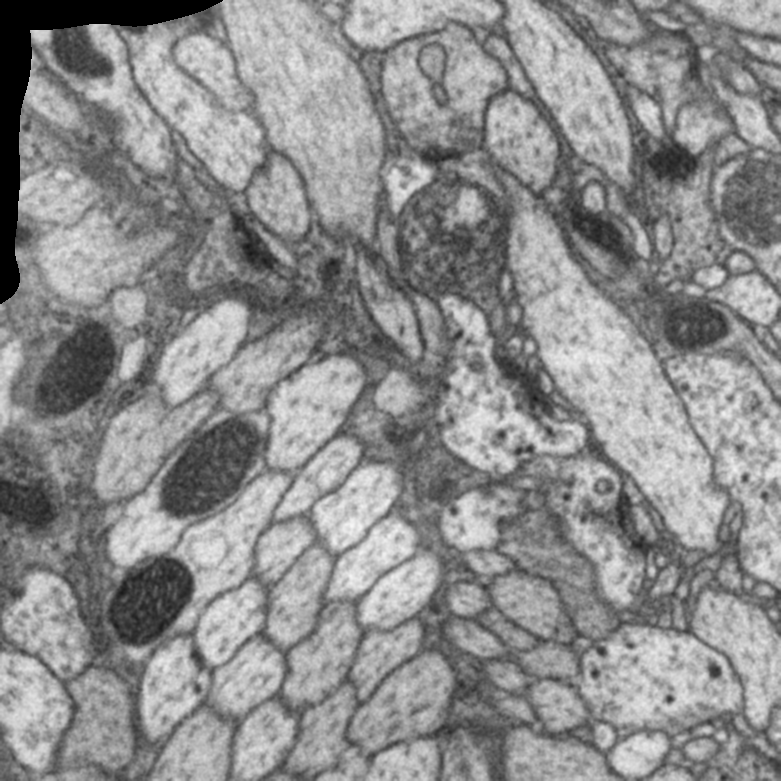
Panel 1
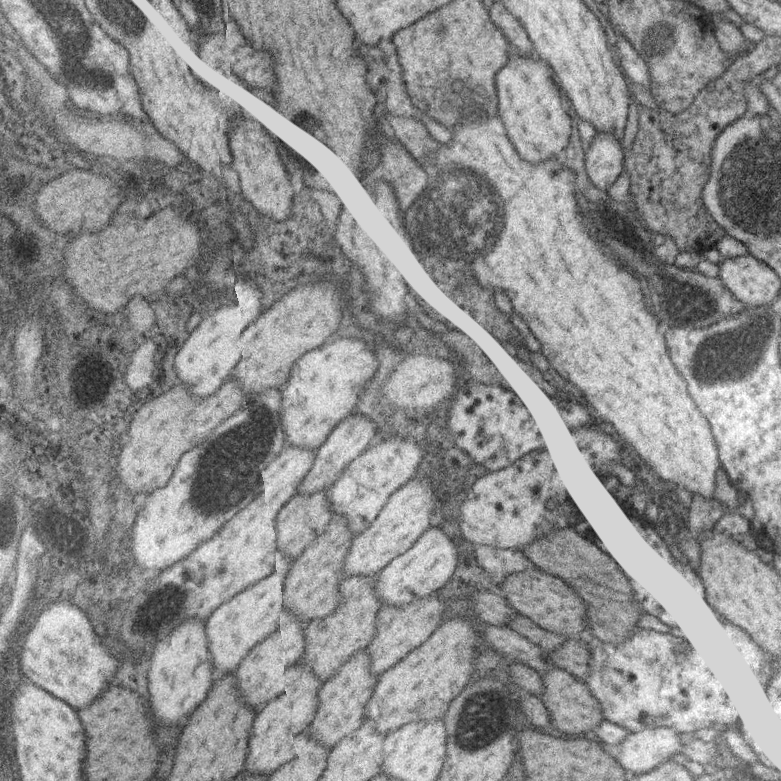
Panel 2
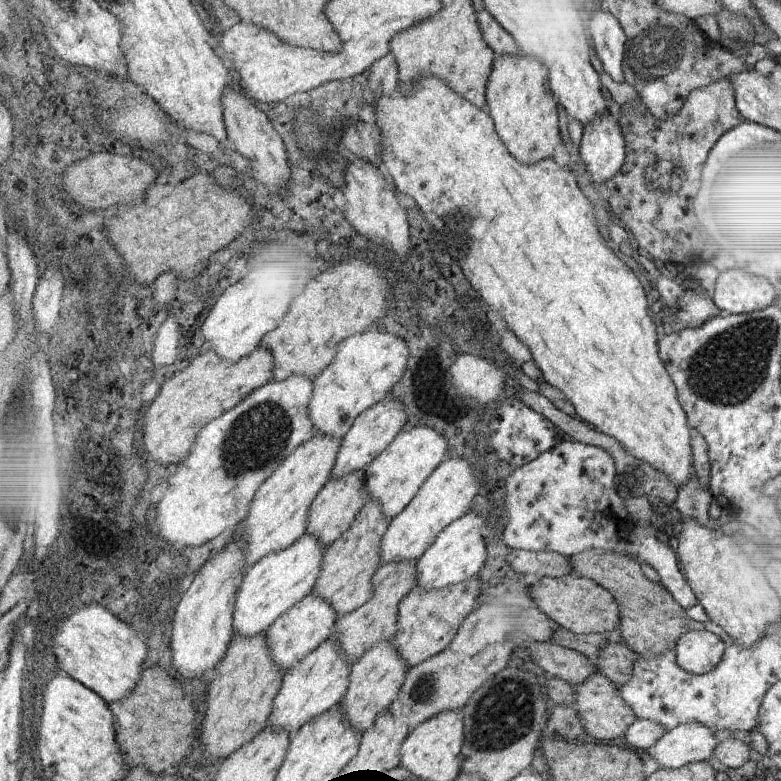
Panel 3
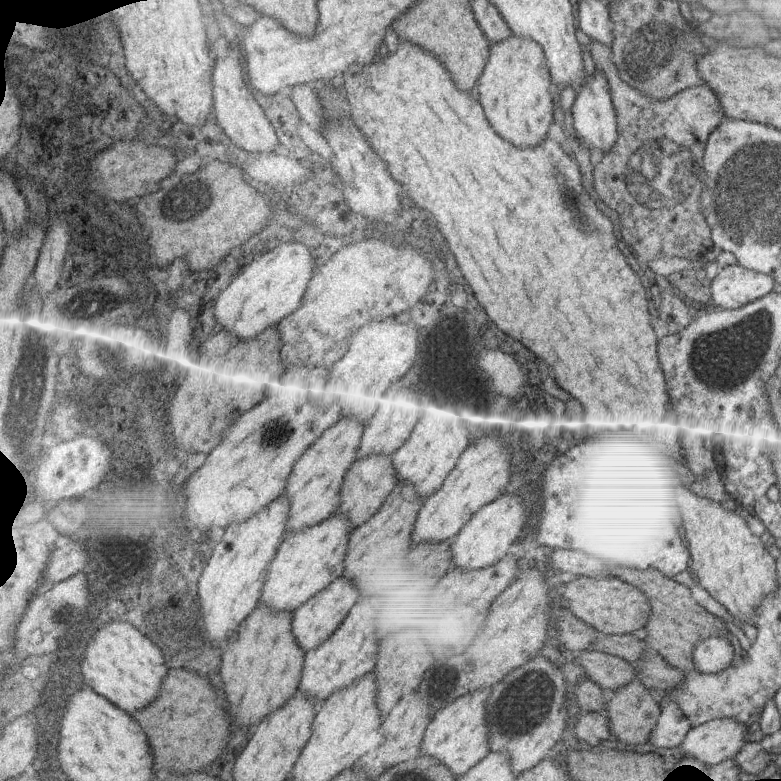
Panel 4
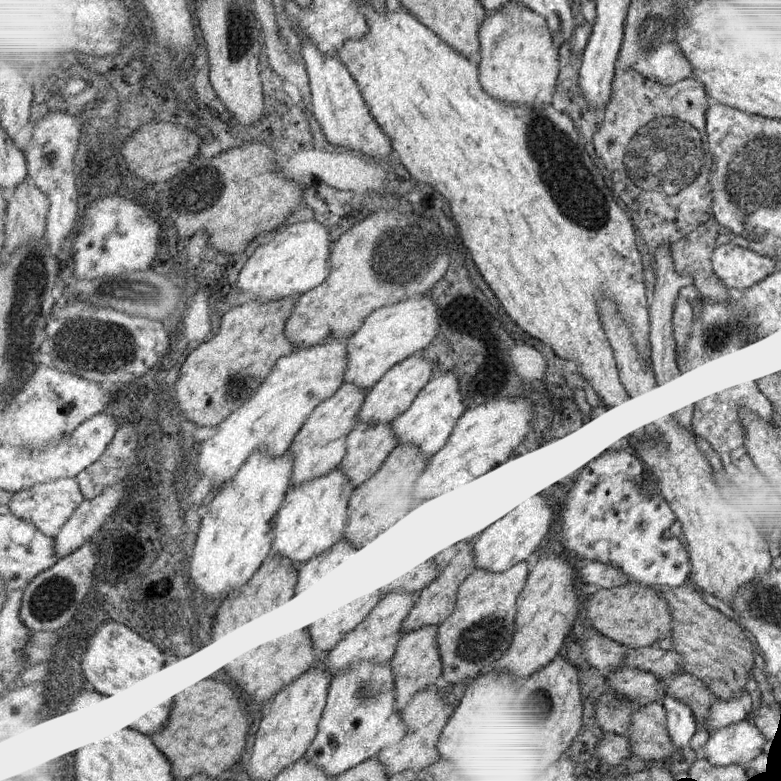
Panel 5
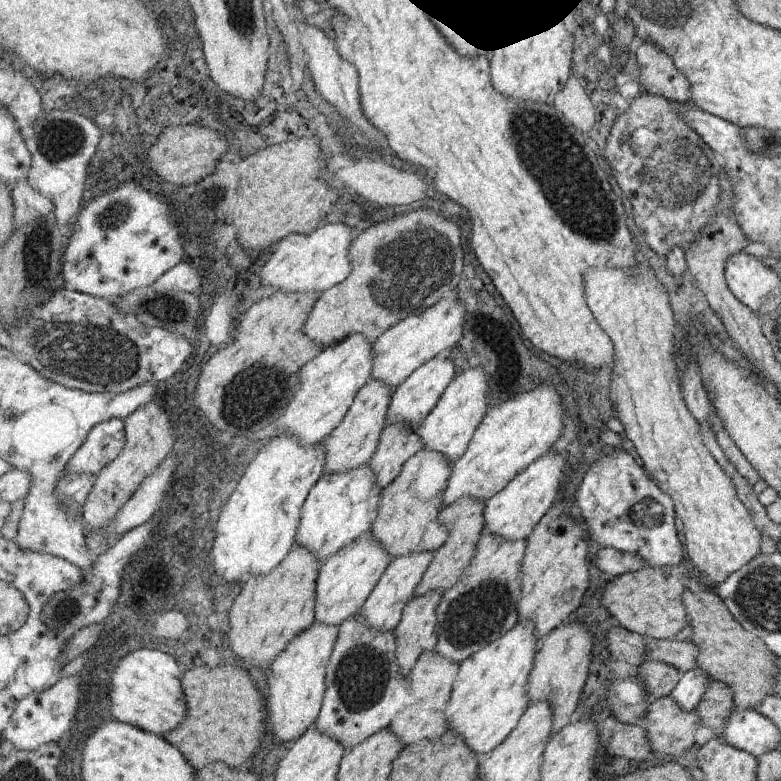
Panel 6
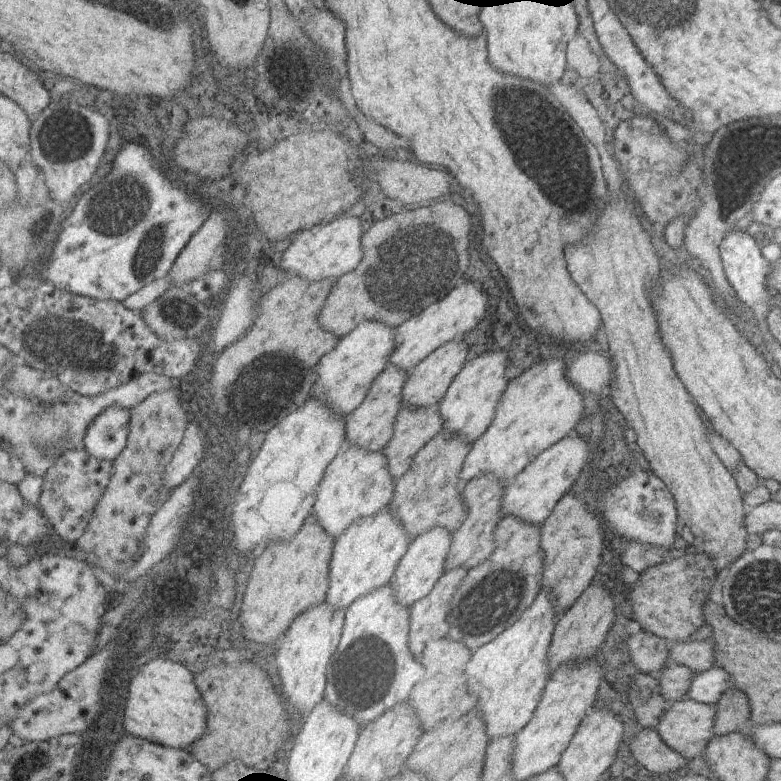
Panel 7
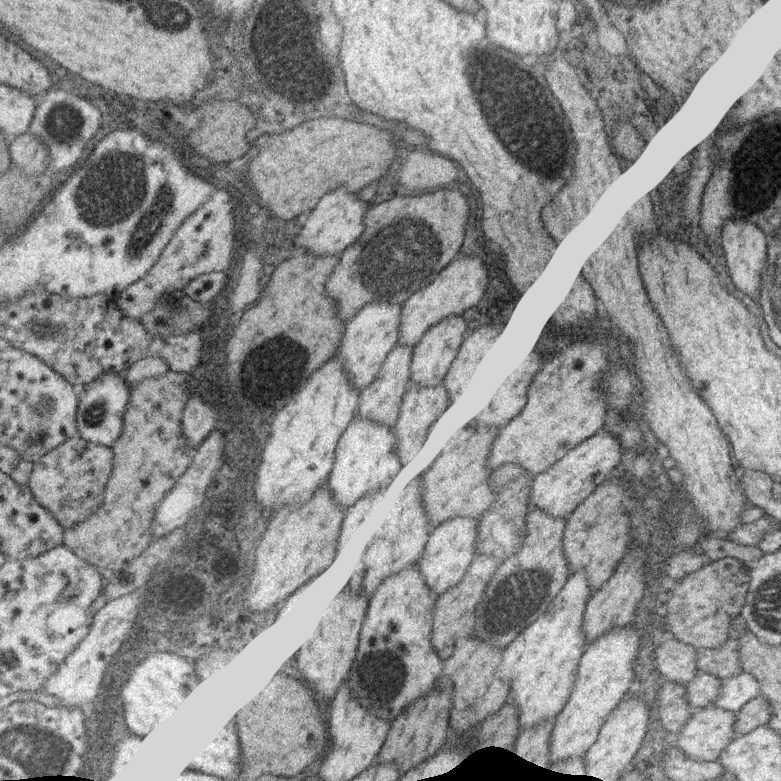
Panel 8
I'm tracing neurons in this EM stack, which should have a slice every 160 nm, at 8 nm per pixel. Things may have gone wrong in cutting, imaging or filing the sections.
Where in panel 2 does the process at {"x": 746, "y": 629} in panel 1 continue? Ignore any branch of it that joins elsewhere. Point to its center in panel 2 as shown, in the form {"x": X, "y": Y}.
{"x": 749, "y": 593}

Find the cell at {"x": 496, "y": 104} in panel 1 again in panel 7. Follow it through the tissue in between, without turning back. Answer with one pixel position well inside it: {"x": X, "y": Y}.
{"x": 529, "y": 20}

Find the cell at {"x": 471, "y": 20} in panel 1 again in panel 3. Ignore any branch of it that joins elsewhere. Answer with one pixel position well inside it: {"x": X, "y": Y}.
{"x": 271, "y": 70}

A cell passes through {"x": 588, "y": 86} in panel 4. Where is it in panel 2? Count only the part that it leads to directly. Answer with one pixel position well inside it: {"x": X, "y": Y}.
{"x": 605, "y": 160}

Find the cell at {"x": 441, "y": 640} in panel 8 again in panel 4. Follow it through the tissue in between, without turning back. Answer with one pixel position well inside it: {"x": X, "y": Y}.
{"x": 405, "y": 657}

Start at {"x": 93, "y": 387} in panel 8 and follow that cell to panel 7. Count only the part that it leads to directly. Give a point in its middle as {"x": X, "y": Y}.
{"x": 107, "y": 438}

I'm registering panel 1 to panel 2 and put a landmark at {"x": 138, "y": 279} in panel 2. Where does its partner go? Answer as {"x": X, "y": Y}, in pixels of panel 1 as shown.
{"x": 144, "y": 262}

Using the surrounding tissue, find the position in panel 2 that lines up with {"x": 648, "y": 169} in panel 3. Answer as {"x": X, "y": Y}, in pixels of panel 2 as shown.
{"x": 654, "y": 152}

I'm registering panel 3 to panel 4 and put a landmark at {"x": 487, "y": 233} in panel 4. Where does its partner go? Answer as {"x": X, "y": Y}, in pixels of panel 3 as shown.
{"x": 494, "y": 234}

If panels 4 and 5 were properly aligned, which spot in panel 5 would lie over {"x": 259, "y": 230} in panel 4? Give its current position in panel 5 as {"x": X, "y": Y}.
{"x": 261, "y": 220}

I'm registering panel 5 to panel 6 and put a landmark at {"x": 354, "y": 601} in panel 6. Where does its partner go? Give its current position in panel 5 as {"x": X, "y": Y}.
{"x": 361, "y": 616}

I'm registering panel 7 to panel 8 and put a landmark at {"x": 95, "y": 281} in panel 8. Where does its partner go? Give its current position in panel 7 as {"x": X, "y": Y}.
{"x": 105, "y": 289}

